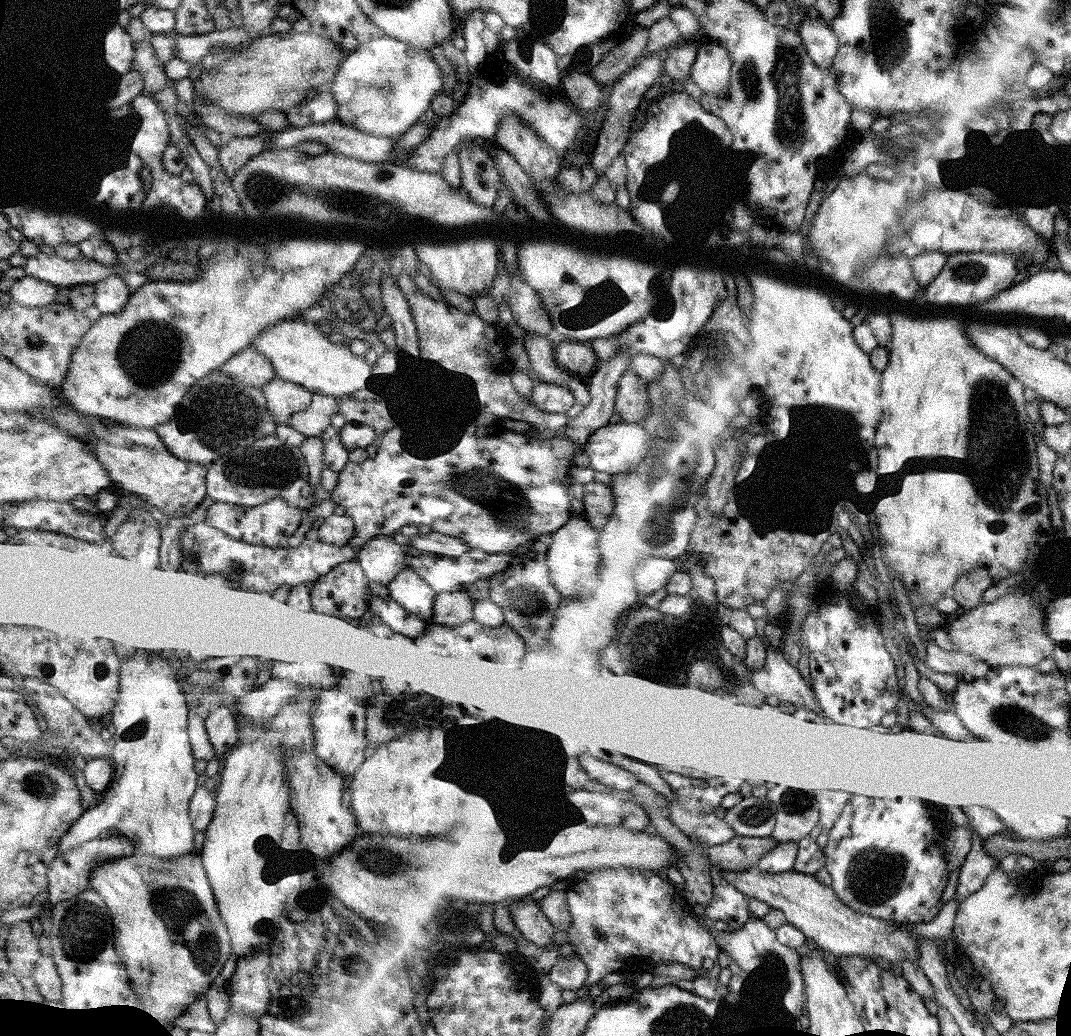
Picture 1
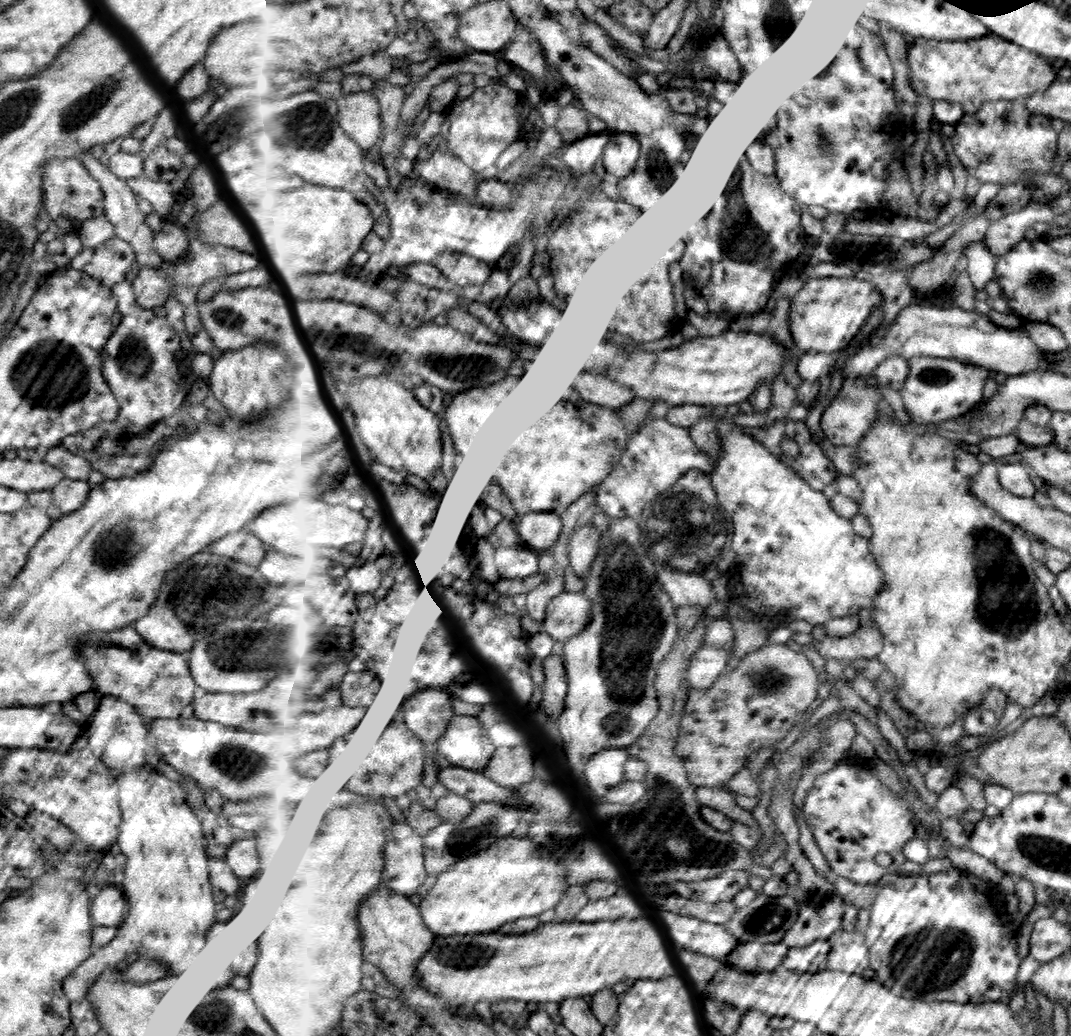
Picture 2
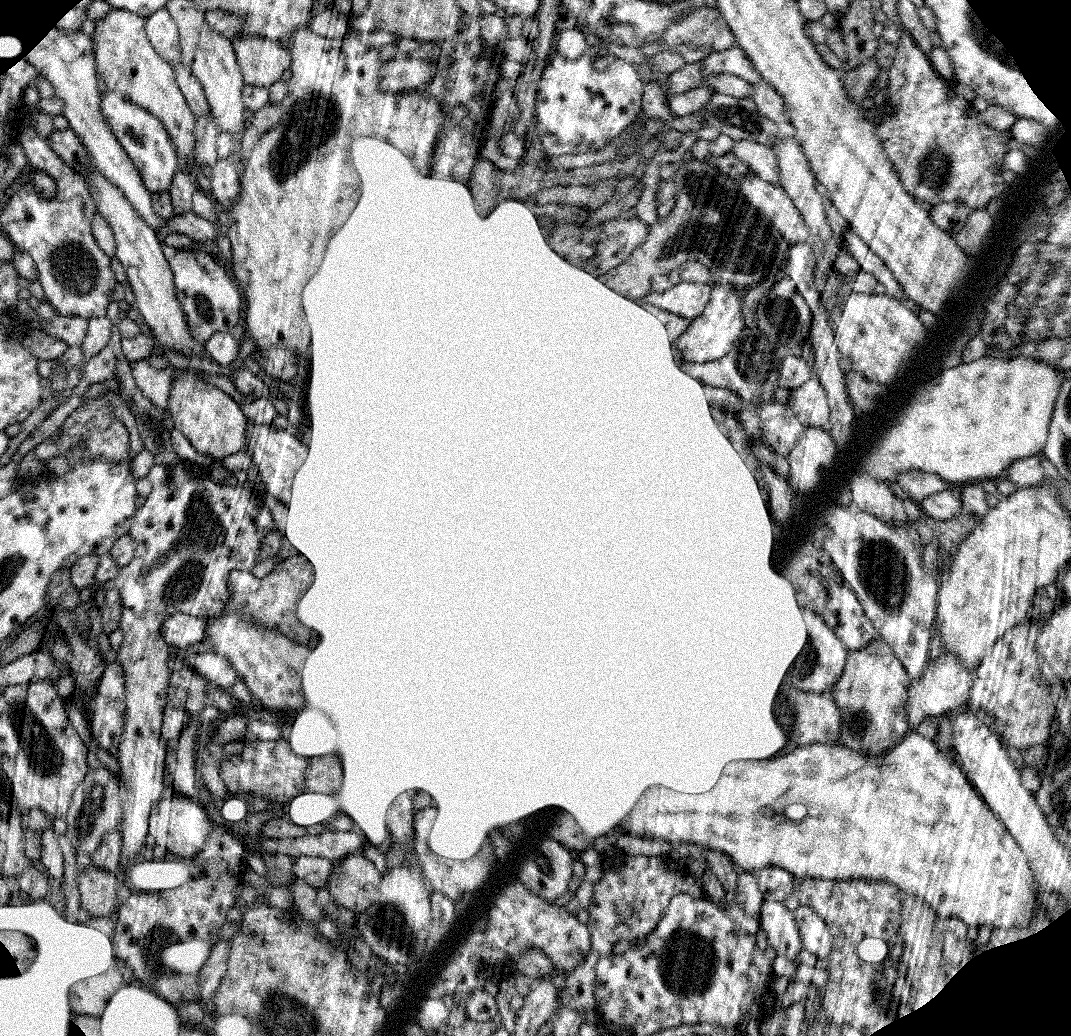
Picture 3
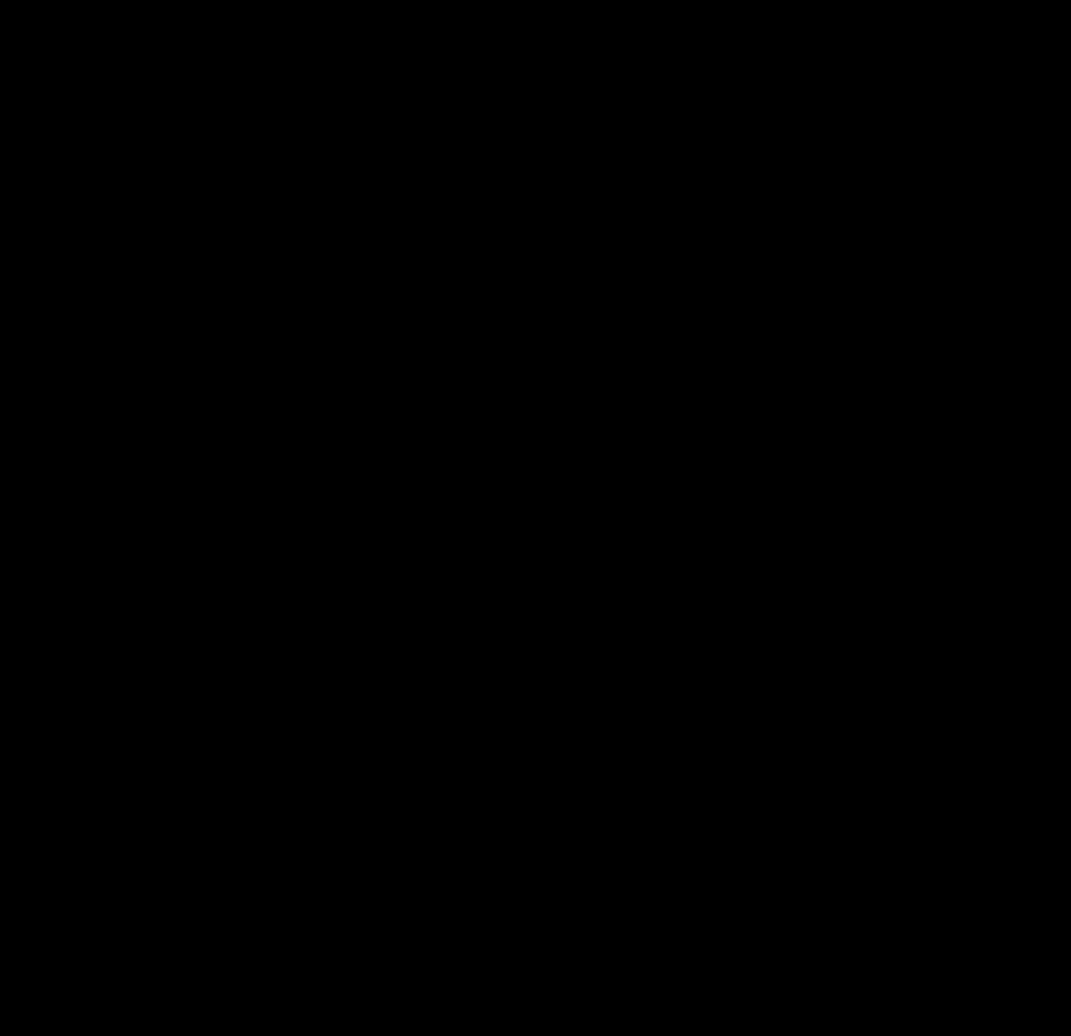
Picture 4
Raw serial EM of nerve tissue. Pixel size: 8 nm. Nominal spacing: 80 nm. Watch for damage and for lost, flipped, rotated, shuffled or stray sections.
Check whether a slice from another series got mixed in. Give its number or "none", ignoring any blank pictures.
none

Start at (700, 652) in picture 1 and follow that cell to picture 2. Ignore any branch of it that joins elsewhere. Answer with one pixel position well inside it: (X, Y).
(653, 842)

